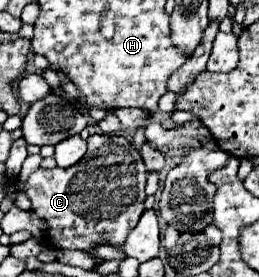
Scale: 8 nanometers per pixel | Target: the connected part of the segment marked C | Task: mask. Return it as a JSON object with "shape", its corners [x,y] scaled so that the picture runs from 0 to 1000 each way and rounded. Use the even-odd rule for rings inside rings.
{"shape":[[[359,484],[336,498],[328,563],[274,606],[205,606],[205,614],[135,614],[97,664],[66,664],[73,686],[97,686],[127,765],[181,801],[181,852],[197,888],[212,895],[274,895],[274,903],[351,903],[375,881],[436,881],[467,888],[483,845],[521,823],[537,780],[552,773],[560,722],[560,592],[529,534],[506,513],[452,520],[444,498]]]}

